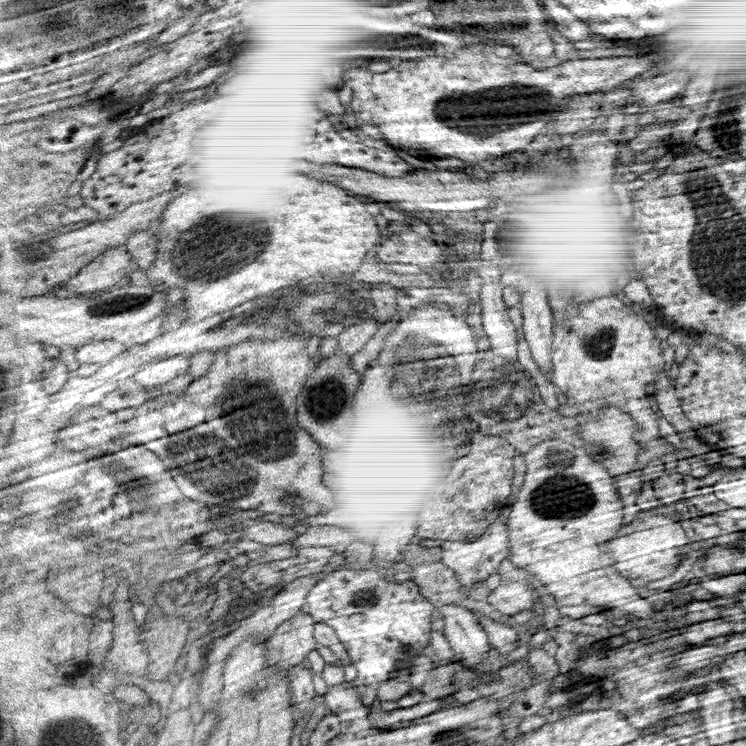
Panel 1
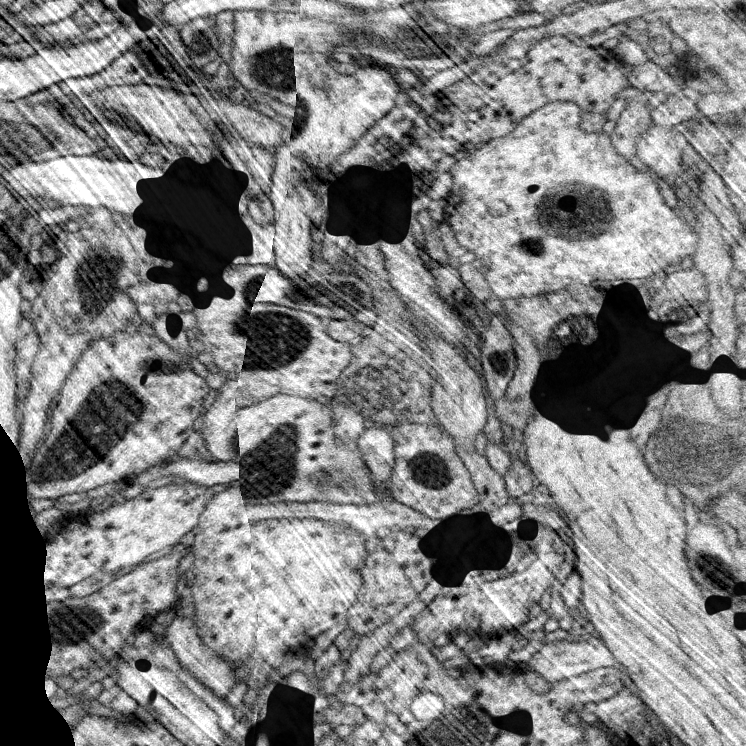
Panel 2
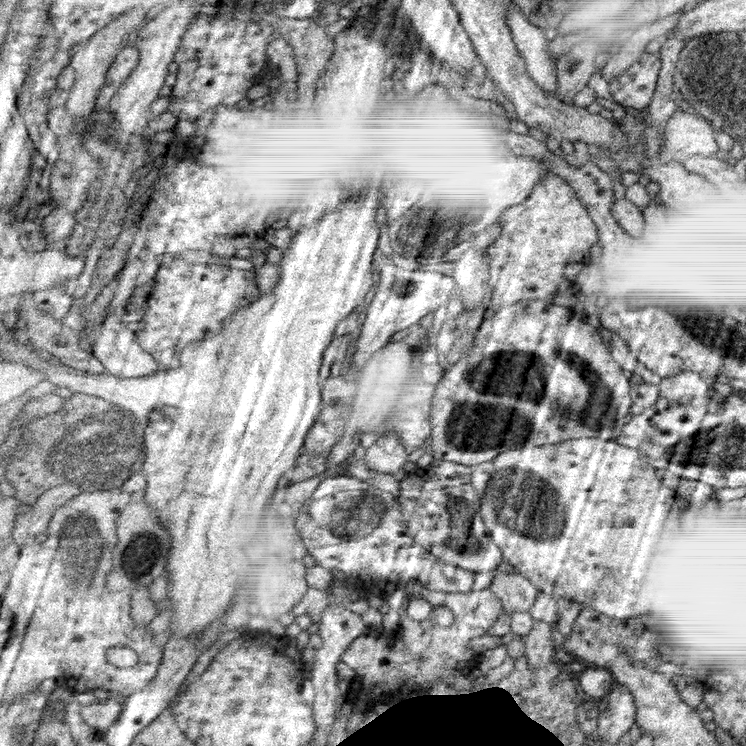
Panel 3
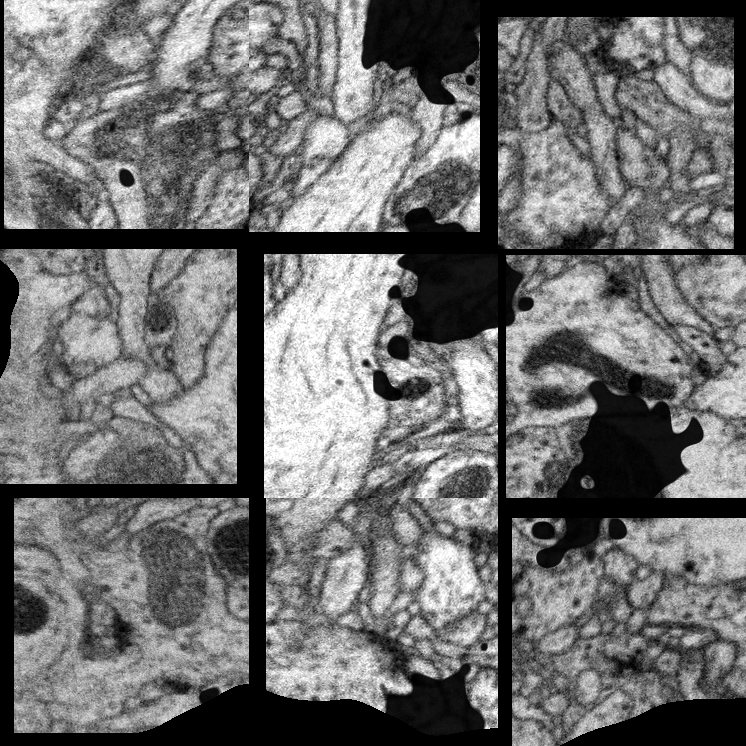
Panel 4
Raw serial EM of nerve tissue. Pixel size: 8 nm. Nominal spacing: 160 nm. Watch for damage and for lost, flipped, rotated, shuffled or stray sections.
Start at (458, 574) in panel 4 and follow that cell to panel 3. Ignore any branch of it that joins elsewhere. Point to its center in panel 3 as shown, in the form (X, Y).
(339, 628)

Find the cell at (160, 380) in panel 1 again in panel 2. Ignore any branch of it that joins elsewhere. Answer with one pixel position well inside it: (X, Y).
(686, 285)

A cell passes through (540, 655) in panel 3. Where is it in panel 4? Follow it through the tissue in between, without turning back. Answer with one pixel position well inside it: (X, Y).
(642, 594)

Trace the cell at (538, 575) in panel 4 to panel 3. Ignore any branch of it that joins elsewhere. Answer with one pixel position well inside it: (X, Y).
(390, 668)

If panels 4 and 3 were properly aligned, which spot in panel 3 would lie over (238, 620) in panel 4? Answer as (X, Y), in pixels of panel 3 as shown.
(138, 620)

